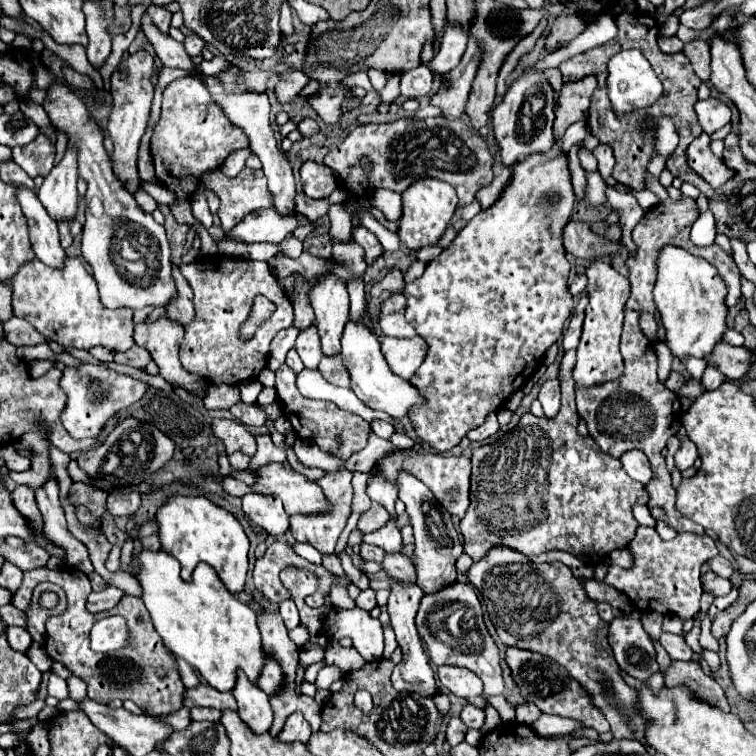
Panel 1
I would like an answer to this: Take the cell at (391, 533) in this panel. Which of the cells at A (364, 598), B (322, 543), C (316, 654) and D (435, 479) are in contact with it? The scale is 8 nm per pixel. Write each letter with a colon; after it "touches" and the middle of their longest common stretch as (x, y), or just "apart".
A: apart
B: apart
C: apart
D: apart

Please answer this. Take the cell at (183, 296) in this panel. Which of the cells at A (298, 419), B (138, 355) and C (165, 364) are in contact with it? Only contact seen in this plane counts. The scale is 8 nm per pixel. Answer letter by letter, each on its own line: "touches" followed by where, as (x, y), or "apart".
A: apart
B: apart
C: touches (173, 319)

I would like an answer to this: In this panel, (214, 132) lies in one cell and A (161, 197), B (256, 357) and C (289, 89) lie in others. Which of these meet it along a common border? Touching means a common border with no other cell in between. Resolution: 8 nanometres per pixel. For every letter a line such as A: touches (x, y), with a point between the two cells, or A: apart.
A: touches (171, 191)
B: touches (209, 255)
C: apart

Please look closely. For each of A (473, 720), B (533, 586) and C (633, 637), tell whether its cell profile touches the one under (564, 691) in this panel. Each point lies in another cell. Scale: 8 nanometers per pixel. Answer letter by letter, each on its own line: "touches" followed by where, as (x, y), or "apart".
A: apart
B: touches (570, 675)
C: apart

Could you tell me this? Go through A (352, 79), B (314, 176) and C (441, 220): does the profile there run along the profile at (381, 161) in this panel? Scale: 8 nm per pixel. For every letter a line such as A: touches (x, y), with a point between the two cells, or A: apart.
A: apart
B: touches (333, 170)
C: touches (439, 180)

